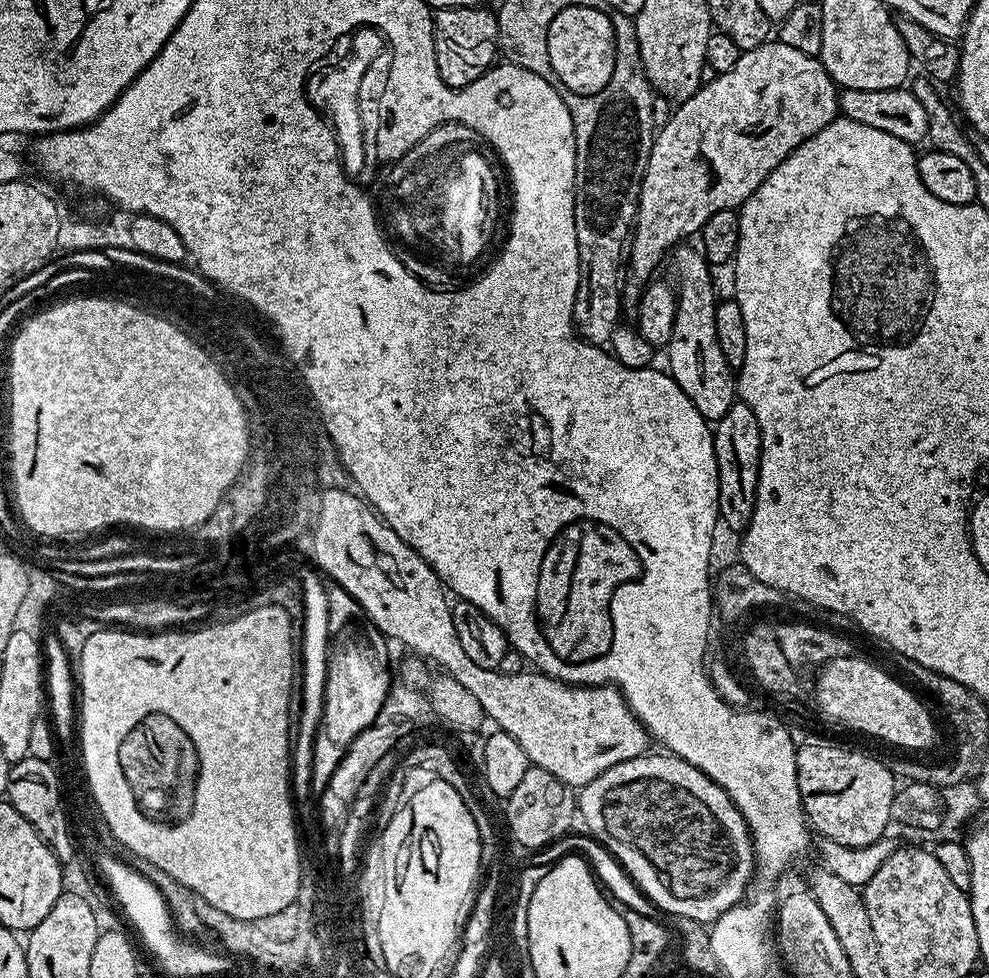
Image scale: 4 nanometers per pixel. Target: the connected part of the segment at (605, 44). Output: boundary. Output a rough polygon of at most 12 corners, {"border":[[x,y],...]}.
{"border":[[564,7],[547,34],[570,90],[604,89],[616,35],[605,9]]}

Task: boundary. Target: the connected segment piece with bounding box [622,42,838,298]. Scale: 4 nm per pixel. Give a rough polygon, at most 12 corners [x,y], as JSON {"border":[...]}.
{"border":[[741,51],[655,133],[625,297],[838,116],[815,56]]}

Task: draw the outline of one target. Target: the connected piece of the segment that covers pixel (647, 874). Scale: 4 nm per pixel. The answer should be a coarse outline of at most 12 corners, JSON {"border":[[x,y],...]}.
{"border":[[681,756],[618,762],[578,808],[673,918],[745,899],[738,806]]}

